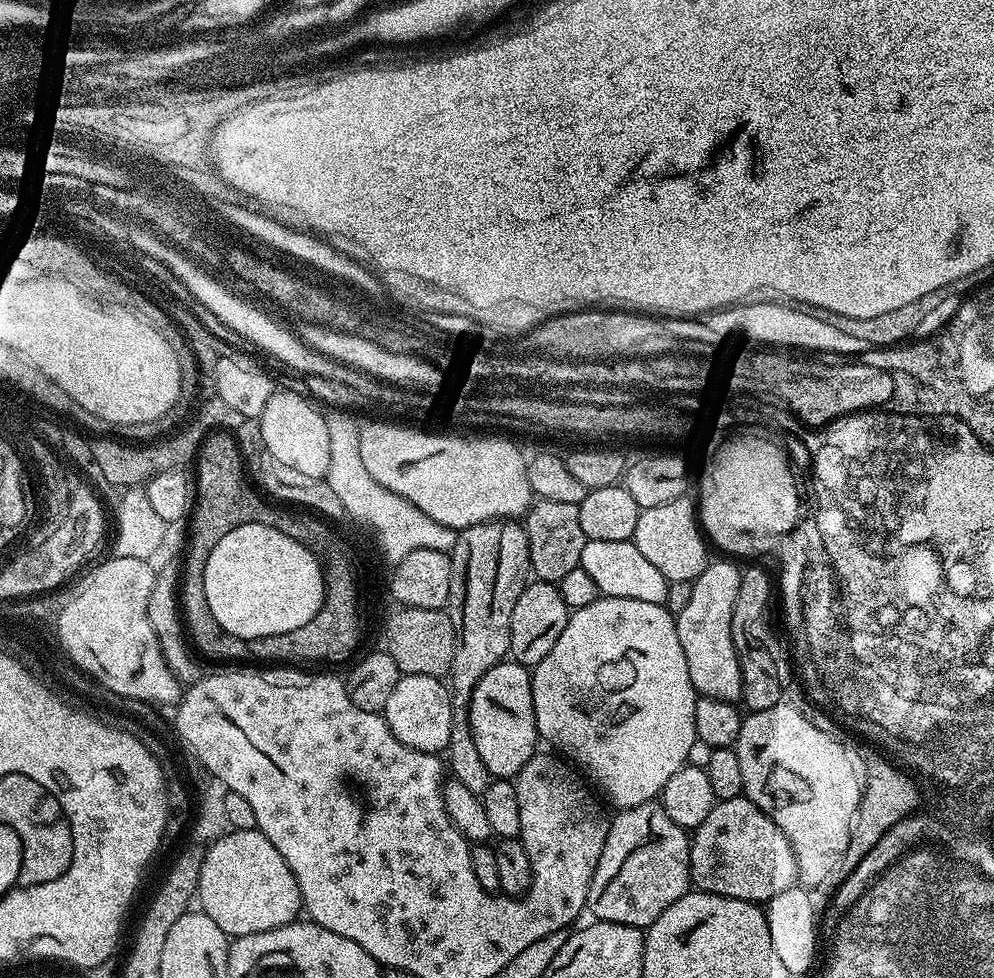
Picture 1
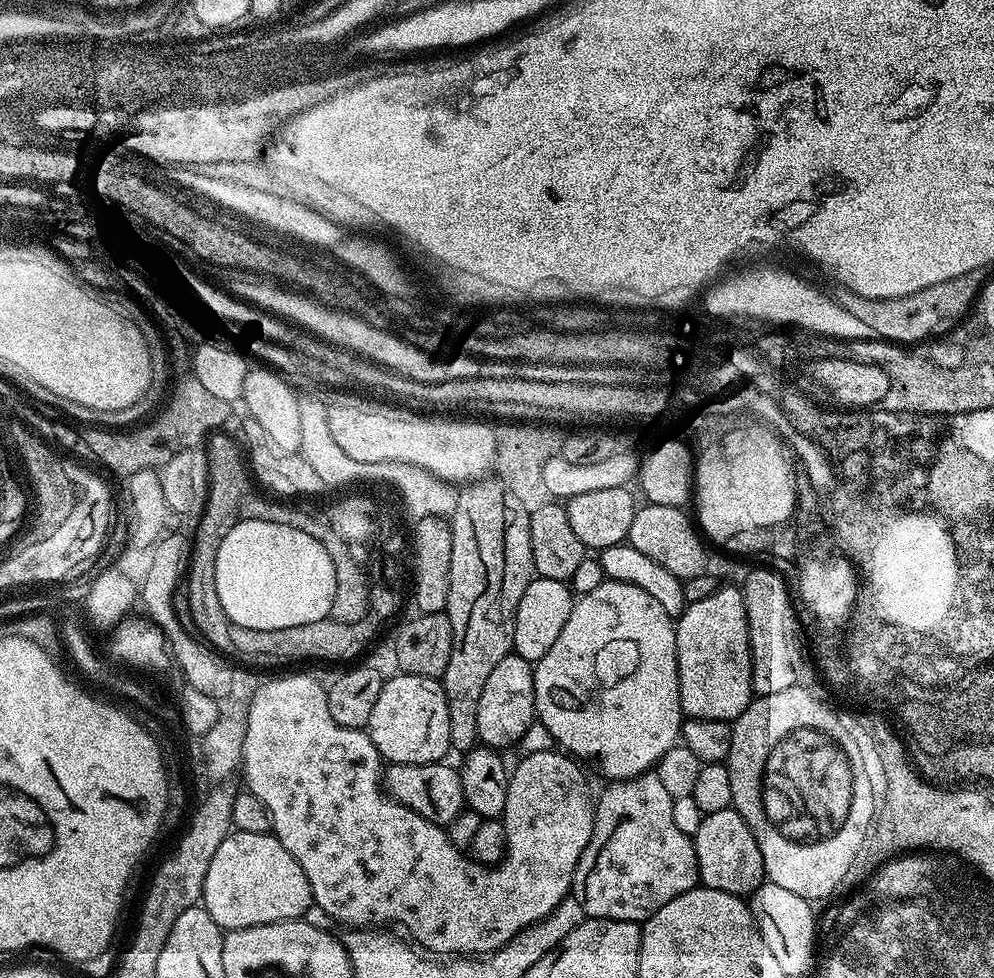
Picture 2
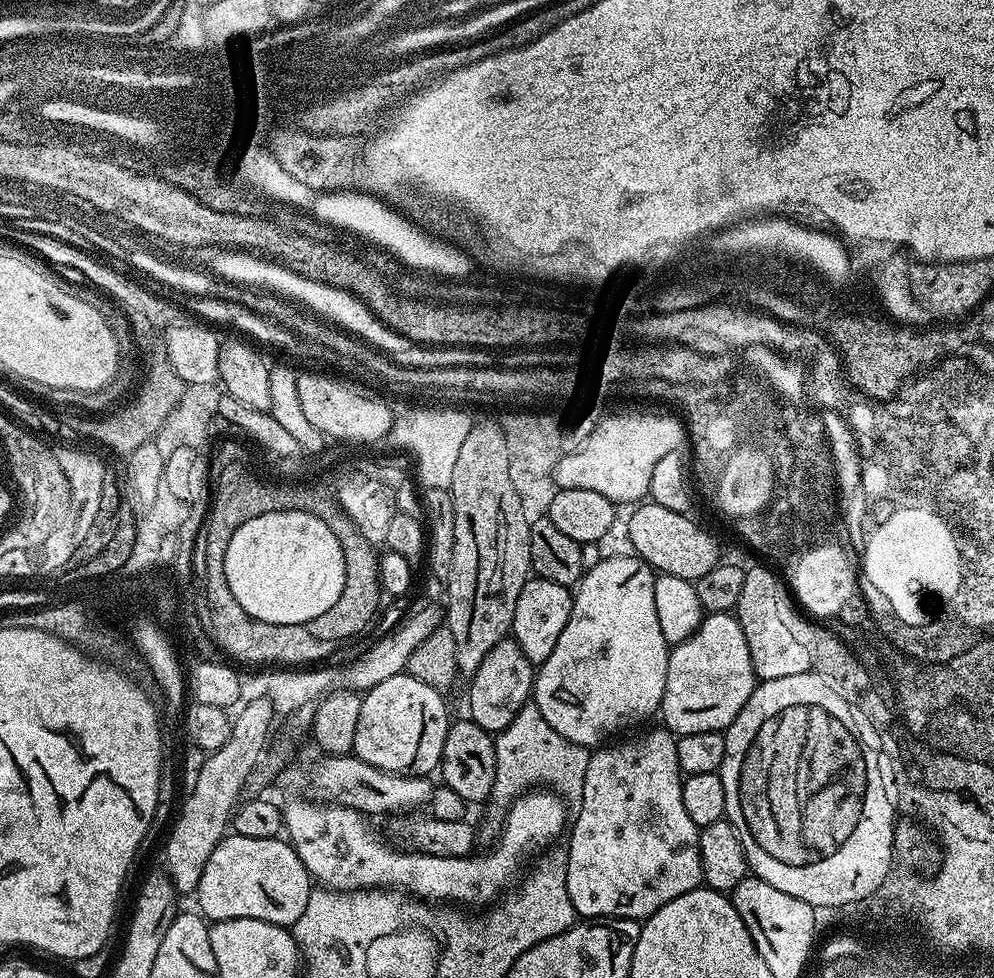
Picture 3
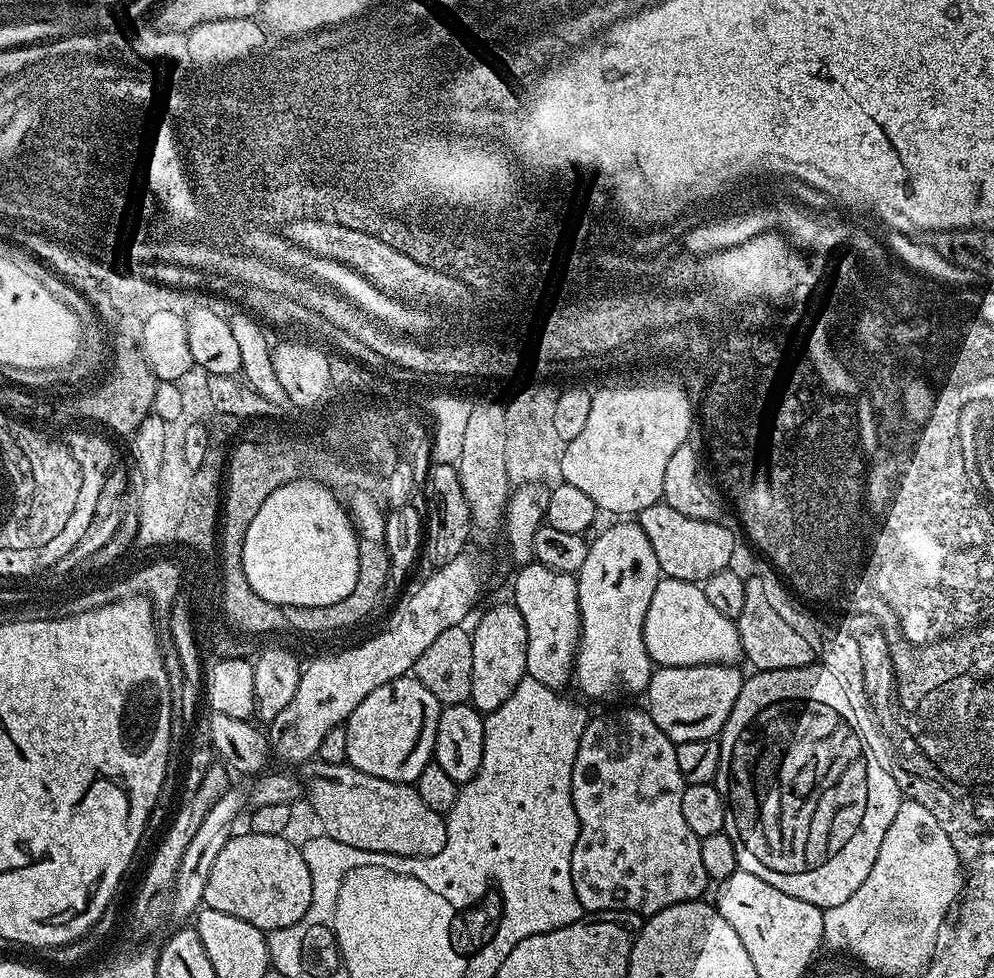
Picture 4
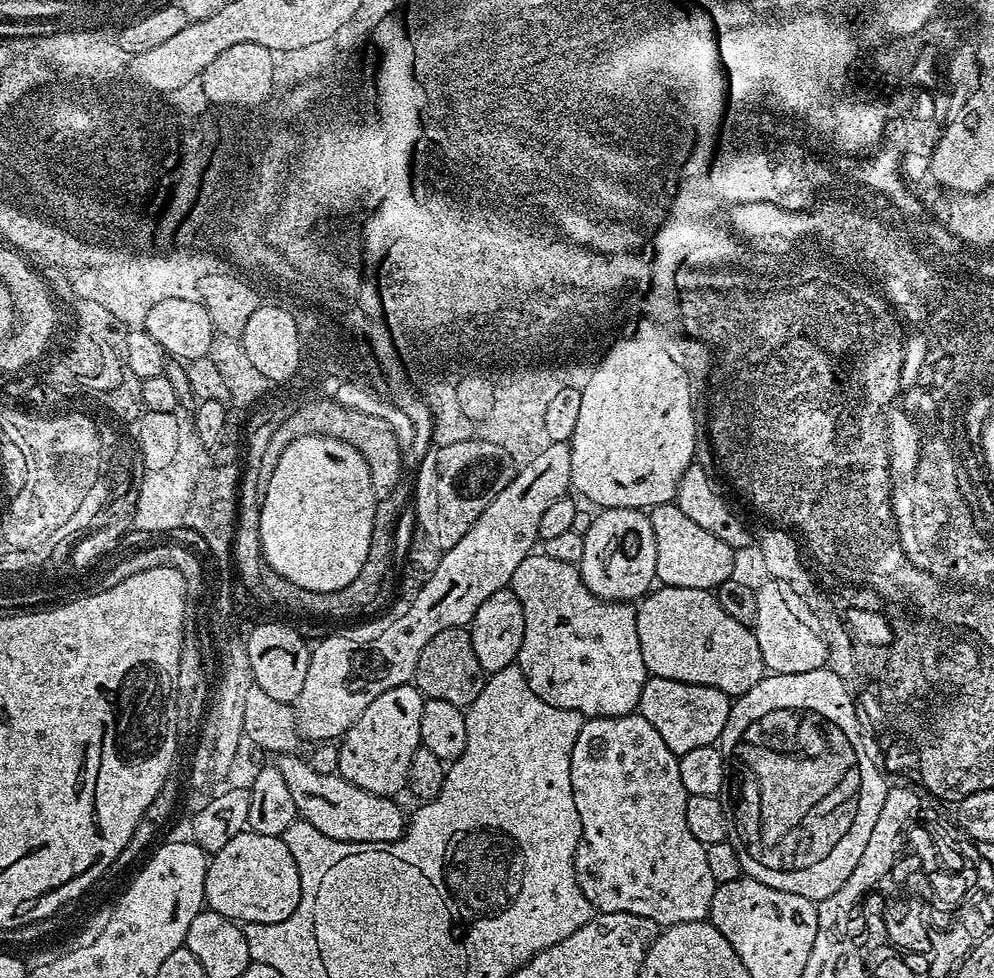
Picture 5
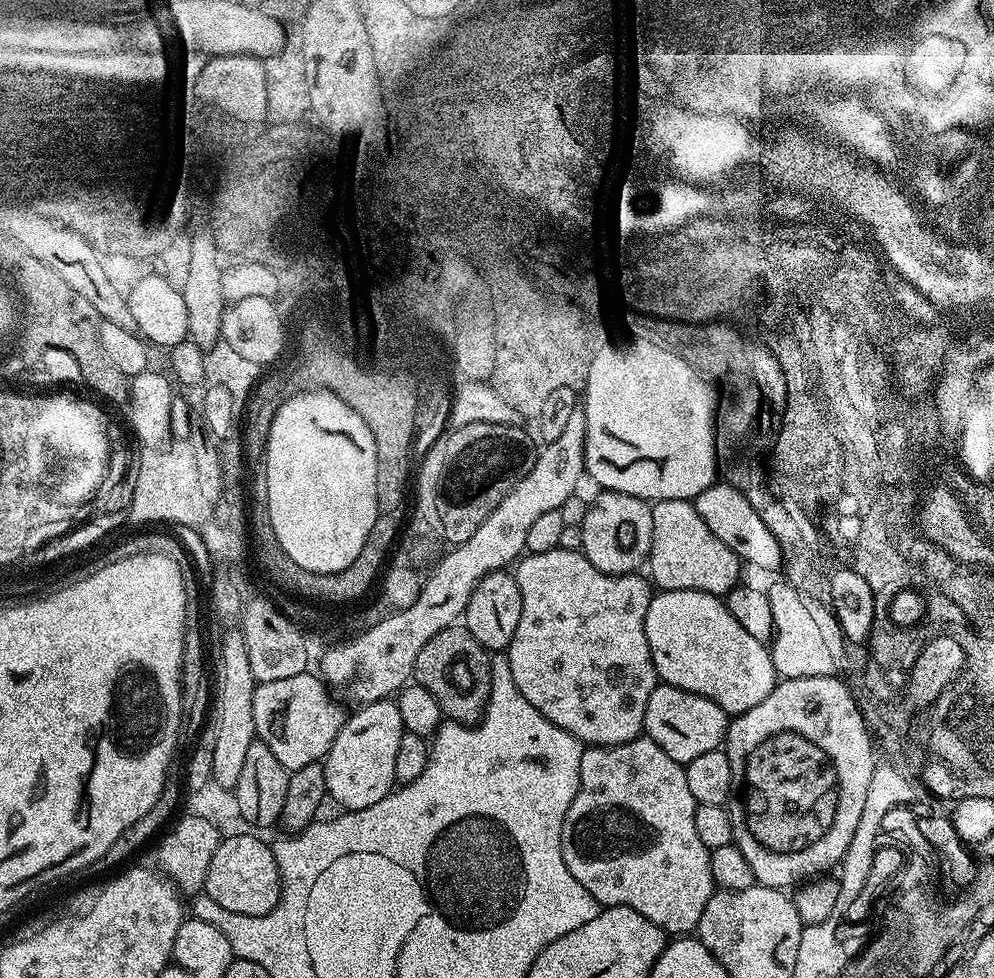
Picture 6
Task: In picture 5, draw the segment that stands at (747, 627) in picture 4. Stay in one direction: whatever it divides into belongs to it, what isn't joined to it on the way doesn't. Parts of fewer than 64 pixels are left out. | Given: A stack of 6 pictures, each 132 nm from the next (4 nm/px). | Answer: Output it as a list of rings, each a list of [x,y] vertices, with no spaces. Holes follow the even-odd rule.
[[[765,579],[755,589],[757,596],[757,618],[754,623],[758,650],[762,650],[762,662],[765,669],[772,674],[802,674],[806,670],[818,670],[827,665],[824,634],[819,623],[807,620],[809,617],[796,608],[788,599],[794,593],[787,584],[778,579]]]

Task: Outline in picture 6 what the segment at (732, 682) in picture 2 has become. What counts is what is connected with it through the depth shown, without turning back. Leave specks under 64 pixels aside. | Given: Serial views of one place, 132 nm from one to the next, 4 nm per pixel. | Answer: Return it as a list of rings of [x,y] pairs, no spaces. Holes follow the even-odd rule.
[[[663,682],[657,683],[650,694],[650,702],[646,702],[644,732],[647,739],[662,746],[670,758],[685,766],[701,754],[717,751],[728,735],[729,723],[729,713],[724,712],[718,702]]]

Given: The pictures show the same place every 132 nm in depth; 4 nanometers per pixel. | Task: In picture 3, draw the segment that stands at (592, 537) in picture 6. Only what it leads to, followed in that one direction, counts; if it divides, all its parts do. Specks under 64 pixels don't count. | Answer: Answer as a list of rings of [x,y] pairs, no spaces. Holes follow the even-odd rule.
[[[605,555],[581,576],[574,588],[570,618],[562,634],[558,634],[550,658],[539,665],[534,676],[534,703],[542,718],[546,718],[562,738],[589,750],[612,738],[607,736],[639,720],[655,717],[666,690],[670,646],[662,634],[662,626],[658,626],[658,610],[654,606],[657,573],[639,556],[627,555]]]

